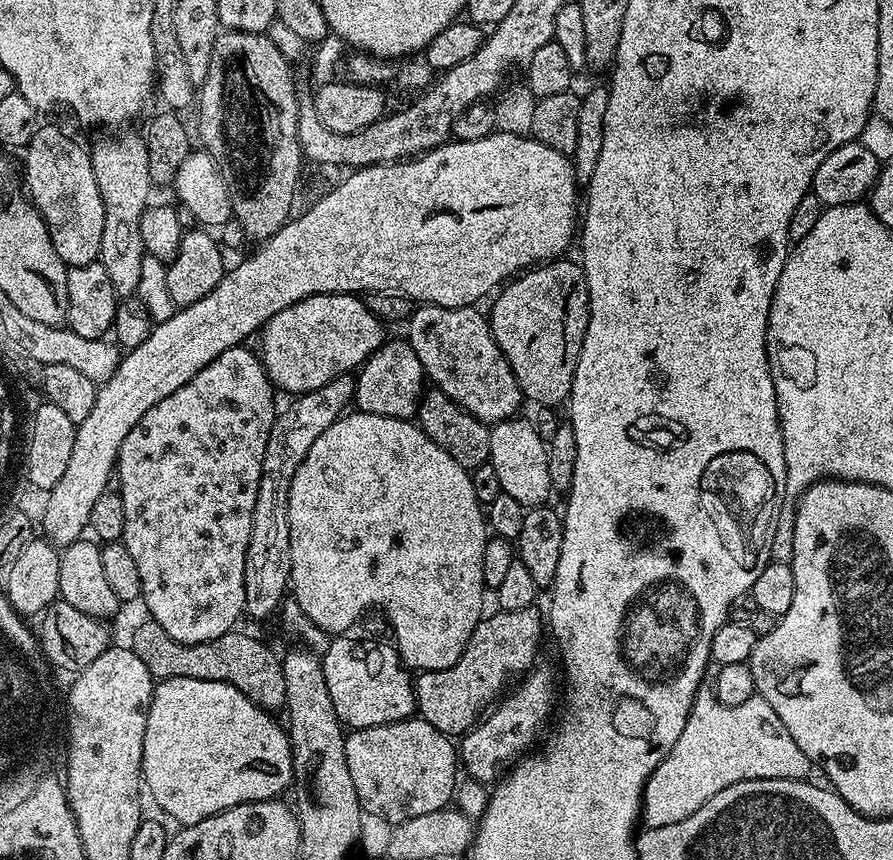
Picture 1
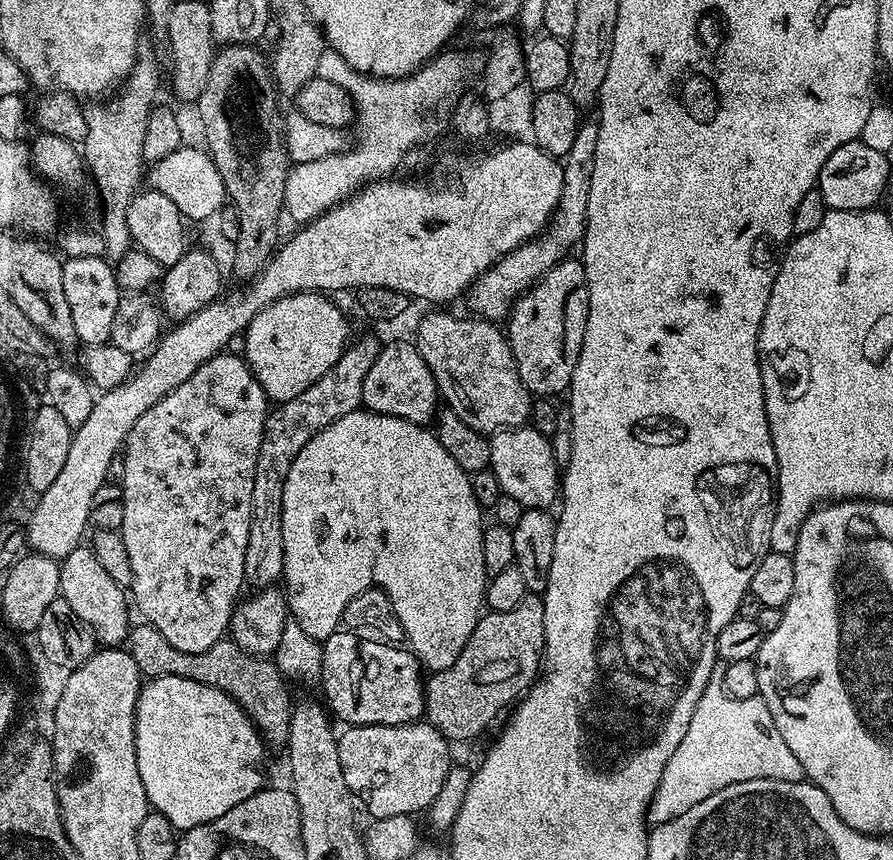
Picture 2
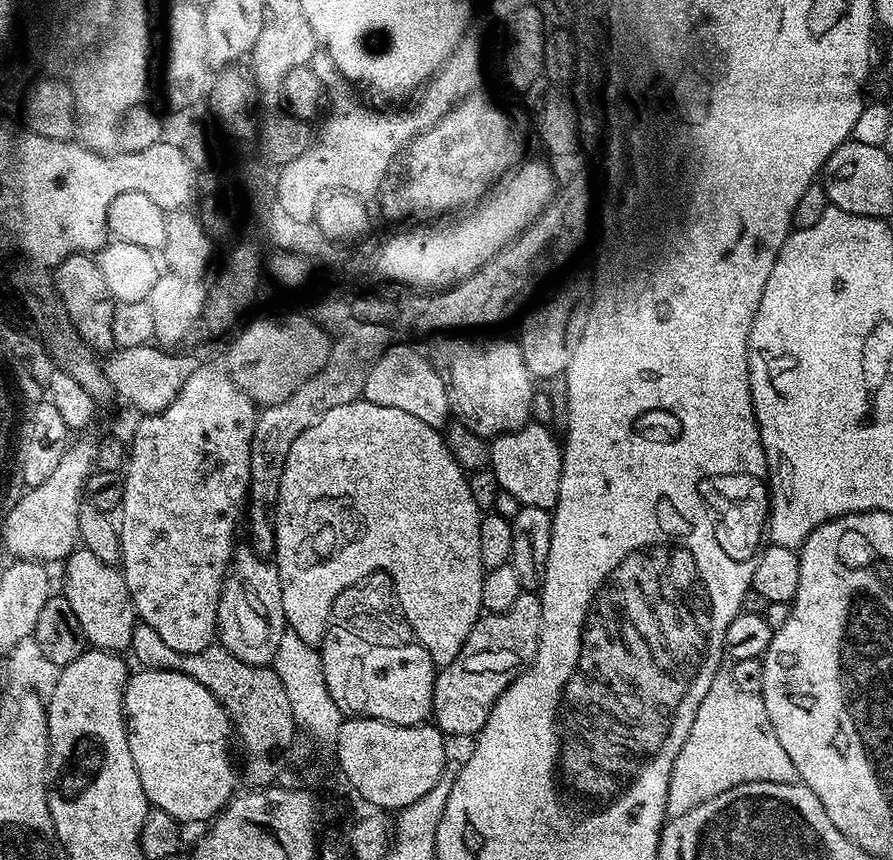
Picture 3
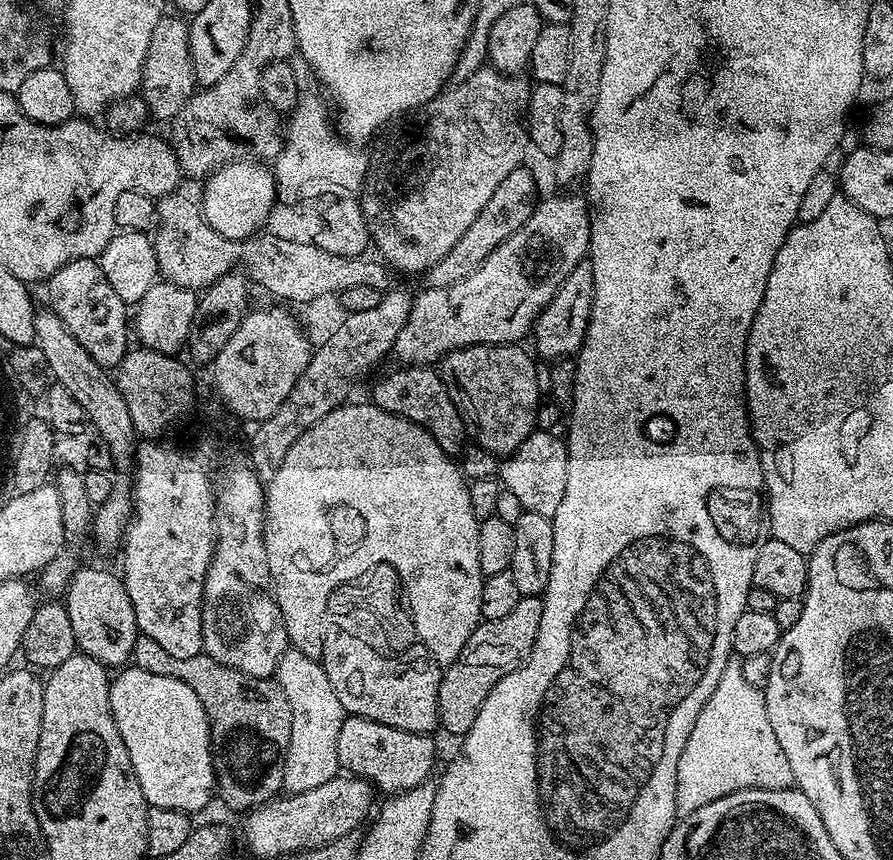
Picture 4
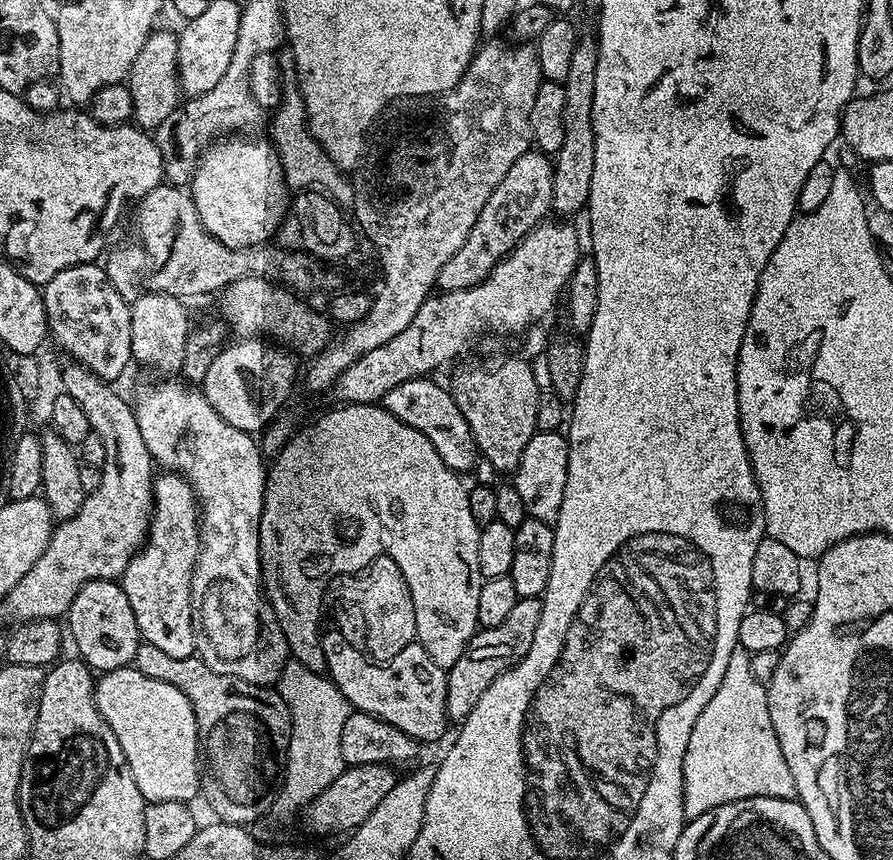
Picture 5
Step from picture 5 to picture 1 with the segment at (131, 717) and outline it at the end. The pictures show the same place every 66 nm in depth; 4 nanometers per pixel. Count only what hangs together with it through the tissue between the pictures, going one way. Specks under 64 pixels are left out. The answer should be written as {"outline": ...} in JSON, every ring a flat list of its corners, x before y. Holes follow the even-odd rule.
{"outline":[[170,678,159,681,152,689,152,700,148,703,148,717,146,718,146,734,144,735,144,767,142,769,142,784,152,795,152,800,172,820,177,820,177,825,187,826,197,824,206,818,210,818,219,812,230,810,239,804,245,804,251,800,274,800,283,797,284,791,289,791,293,783,292,775,292,742,288,739,285,725,275,720,271,711,258,707,242,690,230,686,226,682,214,682,213,680,199,680,198,678]]}

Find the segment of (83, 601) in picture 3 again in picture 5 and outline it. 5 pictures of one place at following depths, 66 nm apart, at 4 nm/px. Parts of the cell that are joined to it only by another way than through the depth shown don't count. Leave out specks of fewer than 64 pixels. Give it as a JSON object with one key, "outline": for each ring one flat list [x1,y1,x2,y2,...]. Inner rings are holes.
{"outline":[[91,580,78,590,74,602,66,613,66,632,72,635,72,640,76,643,79,659,83,660,89,668,97,673,113,672,119,668,129,667,135,661,136,651,141,644,138,622,134,622,134,610,130,610,130,602,126,598,124,589,120,587,116,580]]}

